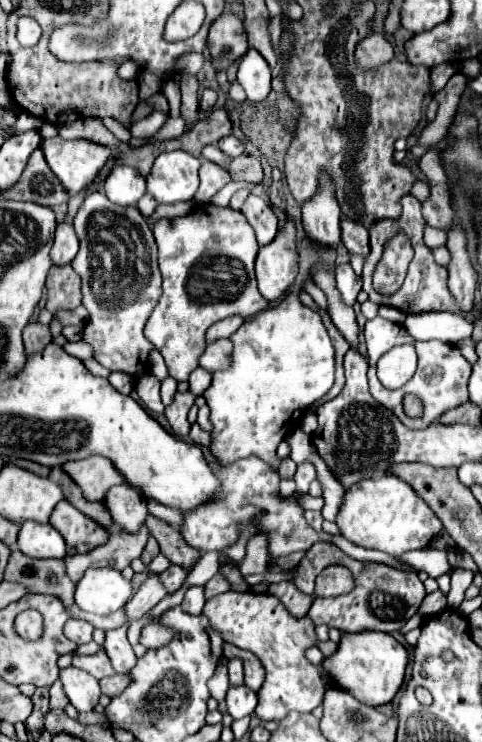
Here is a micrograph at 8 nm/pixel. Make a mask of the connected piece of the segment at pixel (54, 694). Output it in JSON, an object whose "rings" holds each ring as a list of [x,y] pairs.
{"rings":[[[55,680],[55,682],[53,682],[49,694],[51,694],[51,704],[49,704],[49,708],[51,708],[51,710],[65,710],[65,706],[69,704],[69,698],[67,698],[65,692],[63,692],[61,680]]]}

